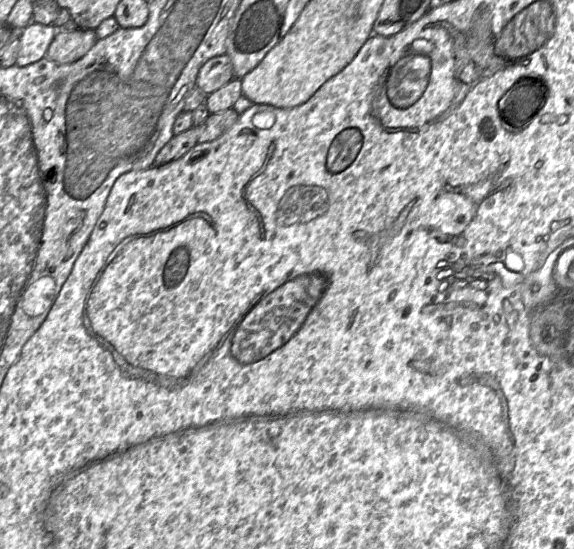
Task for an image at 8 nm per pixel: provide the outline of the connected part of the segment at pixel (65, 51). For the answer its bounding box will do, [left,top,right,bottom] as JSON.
[45,29,97,64]

